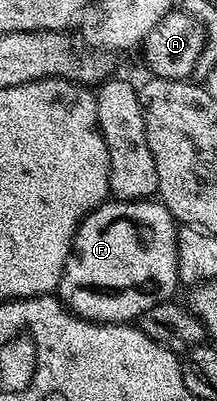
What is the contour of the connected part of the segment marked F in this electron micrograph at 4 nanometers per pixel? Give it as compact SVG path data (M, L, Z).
M107 199L93 212L89 212L78 225L74 247L66 259L64 274L60 278L56 295L63 305L83 320L100 324L125 324L137 321L152 306L169 301L180 288L178 279L178 229L173 214L157 199Z

